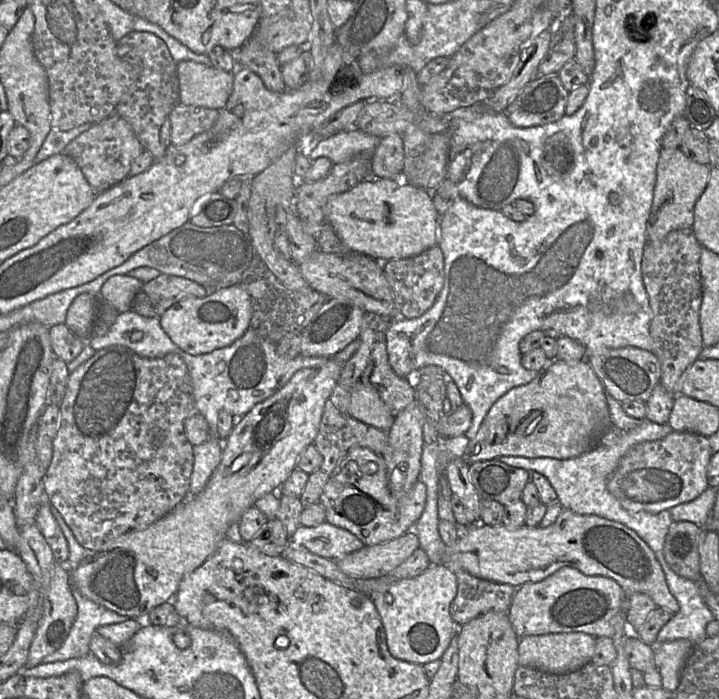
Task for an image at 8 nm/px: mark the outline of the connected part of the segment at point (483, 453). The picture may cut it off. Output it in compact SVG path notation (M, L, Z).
M554 359L537 372L531 382L512 388L491 407L476 437L469 441L465 459L469 464L503 456L526 458L569 459L578 457L599 445L602 436L612 427L605 389L587 361L575 365Z

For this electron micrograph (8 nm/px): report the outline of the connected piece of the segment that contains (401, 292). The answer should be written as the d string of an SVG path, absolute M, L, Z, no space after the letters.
M438 244L419 255L382 263L400 317L418 318L433 306L444 285L444 255Z

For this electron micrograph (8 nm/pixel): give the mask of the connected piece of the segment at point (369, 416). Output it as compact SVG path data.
M359 381L350 391L351 401L348 414L369 426L389 431L395 421L378 392Z

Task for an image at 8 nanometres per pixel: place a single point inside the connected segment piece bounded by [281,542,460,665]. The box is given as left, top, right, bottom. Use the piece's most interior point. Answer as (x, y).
(415, 612)

